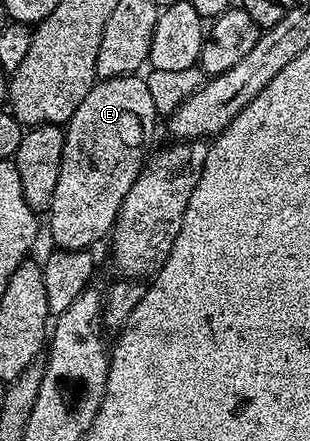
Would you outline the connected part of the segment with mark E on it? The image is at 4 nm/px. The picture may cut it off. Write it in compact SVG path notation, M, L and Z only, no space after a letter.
M142 74L101 79L92 85L89 93L85 93L85 101L77 105L77 113L73 113L73 117L65 124L60 172L49 208L51 239L58 250L86 251L94 248L94 243L102 239L104 242L110 236L121 209L121 201L125 201L125 193L129 193L133 181L137 181L139 171L148 158L147 146L155 135L155 120L157 114Z

